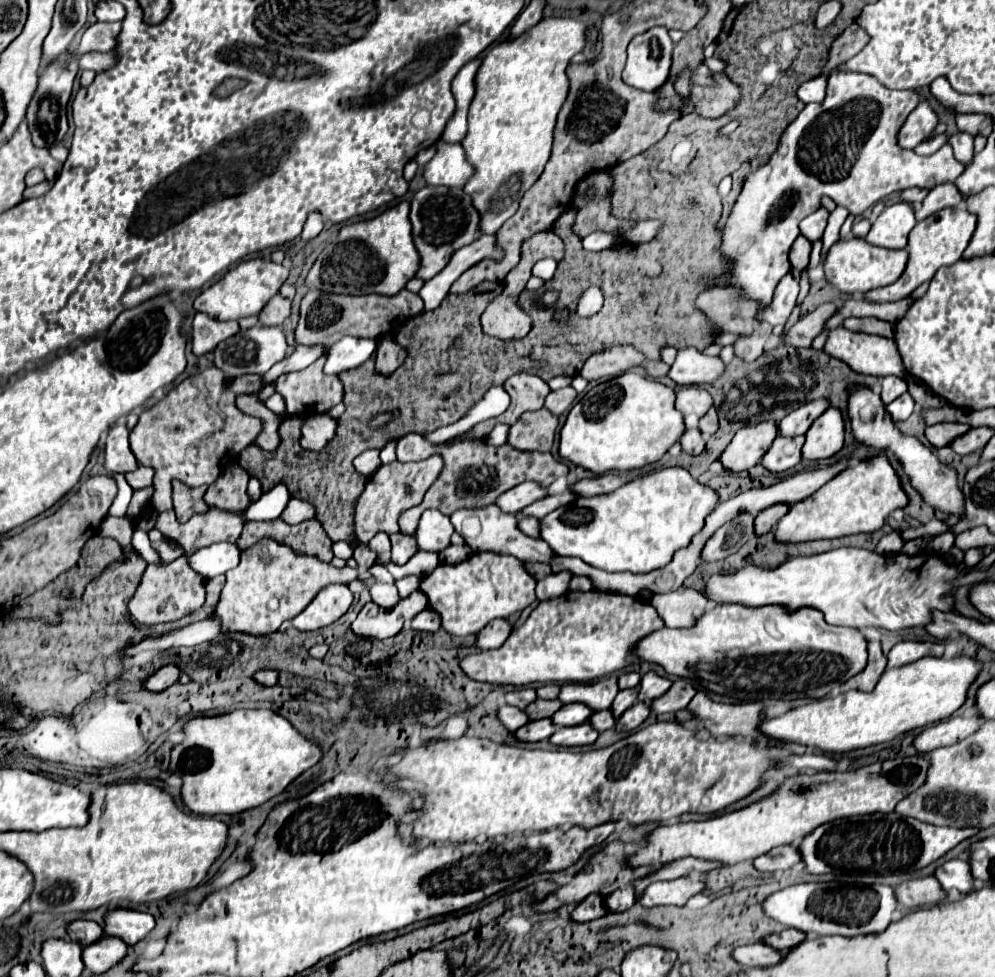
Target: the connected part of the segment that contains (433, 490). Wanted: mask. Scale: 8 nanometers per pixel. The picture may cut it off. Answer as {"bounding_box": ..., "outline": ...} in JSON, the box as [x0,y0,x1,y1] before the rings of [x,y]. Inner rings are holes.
{"bounding_box":[398,433,568,535],"outline":[[[408,433],[398,441],[398,461],[422,461],[430,457],[432,453],[440,453],[444,457],[444,471],[442,475],[432,483],[432,487],[426,491],[426,497],[420,505],[414,505],[414,509],[406,509],[400,517],[400,531],[414,535],[418,527],[418,519],[426,509],[438,509],[444,515],[452,515],[458,509],[464,507],[484,507],[496,503],[496,497],[504,493],[506,489],[512,489],[520,485],[522,481],[534,481],[542,487],[548,487],[552,481],[556,481],[562,475],[568,475],[568,467],[560,461],[556,461],[550,453],[532,453],[532,451],[518,451],[510,447],[508,443],[494,447],[480,439],[476,441],[460,441],[456,447],[448,445],[434,445],[428,443],[418,433]]]}

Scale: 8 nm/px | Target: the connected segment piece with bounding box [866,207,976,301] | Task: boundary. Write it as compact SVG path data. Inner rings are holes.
M952 207L940 209L940 211L932 213L930 217L922 219L920 223L916 223L916 227L908 235L908 263L906 263L902 277L888 287L868 291L866 299L898 301L898 299L908 297L918 285L922 285L924 281L930 281L940 267L954 265L962 257L972 233L974 233L974 227L976 227L976 215L972 215L966 209L952 209Z

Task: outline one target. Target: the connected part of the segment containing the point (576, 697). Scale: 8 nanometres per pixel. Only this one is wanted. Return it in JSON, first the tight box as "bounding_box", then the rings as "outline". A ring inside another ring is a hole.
{"bounding_box":[558,675,618,711],"outline":[[[608,675],[588,683],[566,683],[560,687],[558,699],[562,699],[564,703],[584,703],[592,711],[610,709],[618,693],[616,681],[618,681],[616,675]]]}

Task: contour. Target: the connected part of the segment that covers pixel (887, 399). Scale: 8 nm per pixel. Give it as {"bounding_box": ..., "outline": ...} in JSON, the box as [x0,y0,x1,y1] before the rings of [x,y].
{"bounding_box":[882,377,906,405],"outline":[[[884,377],[882,381],[882,401],[884,405],[892,403],[896,397],[900,397],[902,393],[906,393],[906,381],[900,377]]]}

